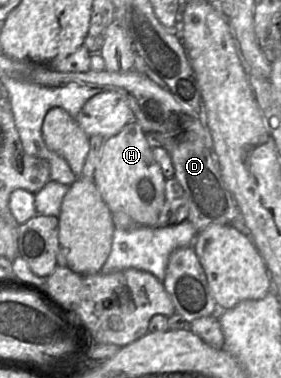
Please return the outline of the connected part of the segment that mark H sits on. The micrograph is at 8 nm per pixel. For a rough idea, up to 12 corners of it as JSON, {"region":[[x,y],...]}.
{"region":[[132,120],[93,181],[111,212],[157,226],[166,178]]}

